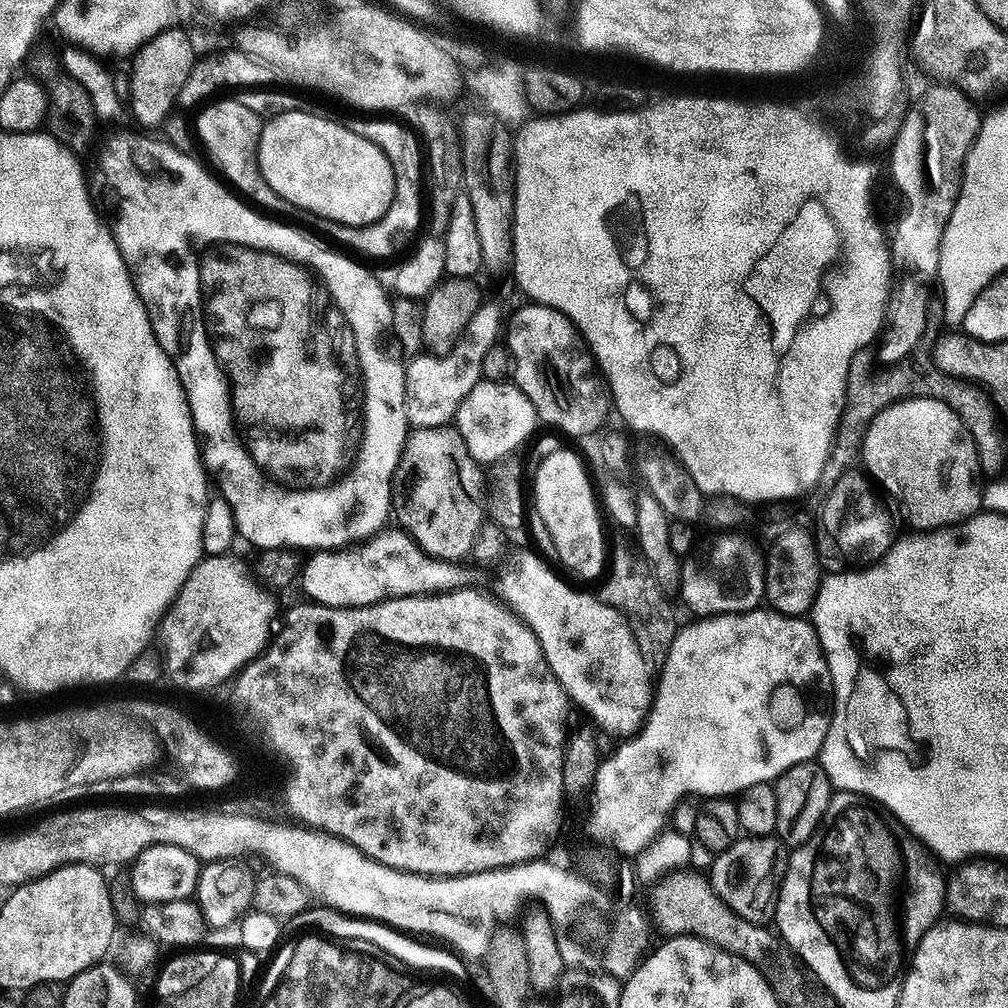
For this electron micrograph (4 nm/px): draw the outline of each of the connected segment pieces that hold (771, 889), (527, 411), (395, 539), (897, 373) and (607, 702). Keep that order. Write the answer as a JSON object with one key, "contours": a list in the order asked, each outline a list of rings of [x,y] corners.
{"contours":[[[[775,835],[733,839],[725,852],[719,853],[712,864],[712,889],[742,918],[755,924],[767,925],[776,919],[776,895],[788,865],[789,849]]],[[[482,378],[476,383],[474,390],[470,390],[466,398],[462,398],[462,406],[458,406],[454,426],[458,434],[462,434],[466,450],[470,450],[470,454],[479,464],[489,466],[496,459],[520,450],[524,443],[527,445],[537,431],[535,428],[538,428],[538,417],[534,410],[534,402],[530,402],[530,398],[522,394],[515,382],[509,382],[504,378]]],[[[388,526],[368,537],[363,542],[335,550],[316,550],[309,560],[303,561],[298,585],[305,592],[307,599],[314,604],[324,604],[328,608],[361,608],[391,600],[393,596],[422,596],[451,592],[461,587],[459,563],[450,560],[439,560],[437,556],[426,554],[413,542],[407,532],[396,526]]],[[[867,351],[858,352],[848,371],[848,396],[844,400],[844,412],[840,415],[840,424],[836,427],[835,443],[838,452],[852,456],[861,451],[864,429],[886,406],[897,404],[913,396],[933,396],[946,402],[958,418],[970,430],[977,450],[980,451],[980,470],[985,477],[995,478],[1000,475],[1004,456],[1000,453],[1000,428],[996,425],[997,405],[993,397],[979,383],[962,380],[938,370],[931,362],[925,364],[905,363],[903,366],[884,366],[881,372],[872,369],[872,360]]],[[[516,552],[501,566],[498,596],[538,638],[549,673],[562,685],[575,707],[577,704],[592,715],[593,725],[601,724],[619,738],[631,738],[644,727],[652,709],[654,672],[648,669],[649,657],[641,648],[634,628],[632,633],[625,613],[602,602],[599,595],[592,593],[591,596],[588,592],[571,588],[558,573],[552,572],[551,566],[542,557],[532,552]]]]}

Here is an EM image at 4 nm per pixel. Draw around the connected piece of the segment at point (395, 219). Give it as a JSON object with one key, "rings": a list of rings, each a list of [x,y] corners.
{"rings":[[[364,114],[353,116],[356,117],[347,121],[348,128],[354,130],[354,134],[362,134],[362,138],[378,144],[382,154],[386,154],[394,170],[394,198],[386,214],[382,214],[382,218],[378,218],[372,224],[350,226],[333,220],[320,220],[318,226],[329,236],[327,237],[329,241],[337,240],[337,242],[332,242],[337,245],[345,244],[345,246],[340,245],[345,249],[353,248],[353,250],[348,249],[353,253],[361,252],[361,254],[356,253],[361,257],[392,256],[400,251],[403,253],[413,243],[414,237],[422,228],[422,220],[420,224],[420,164],[422,168],[426,160],[425,153],[422,151],[422,141],[411,127],[403,123],[400,125],[398,121],[392,120],[396,118],[369,118]]]}

